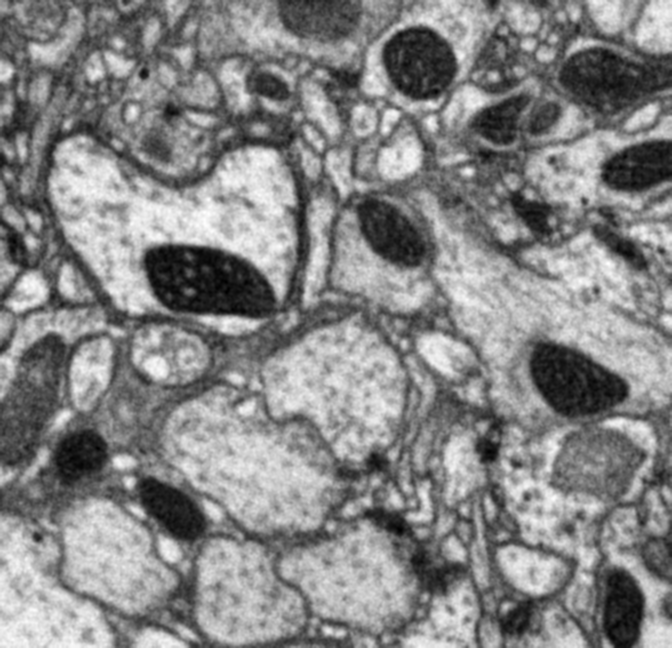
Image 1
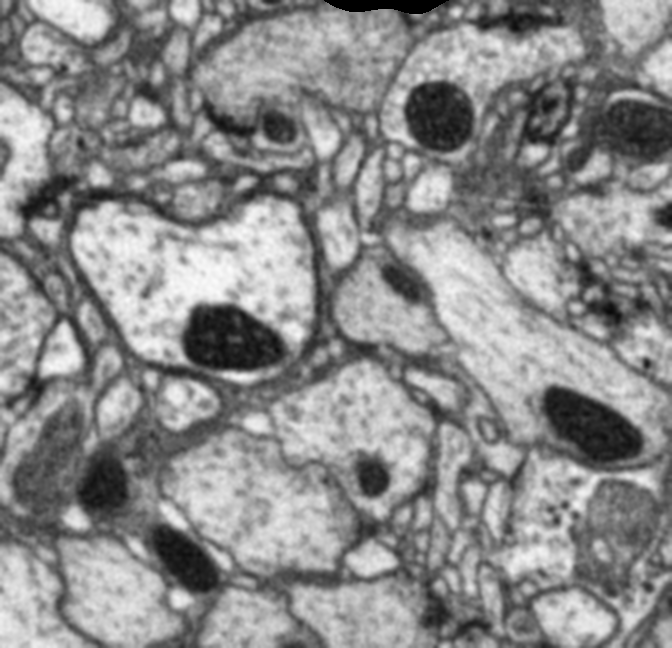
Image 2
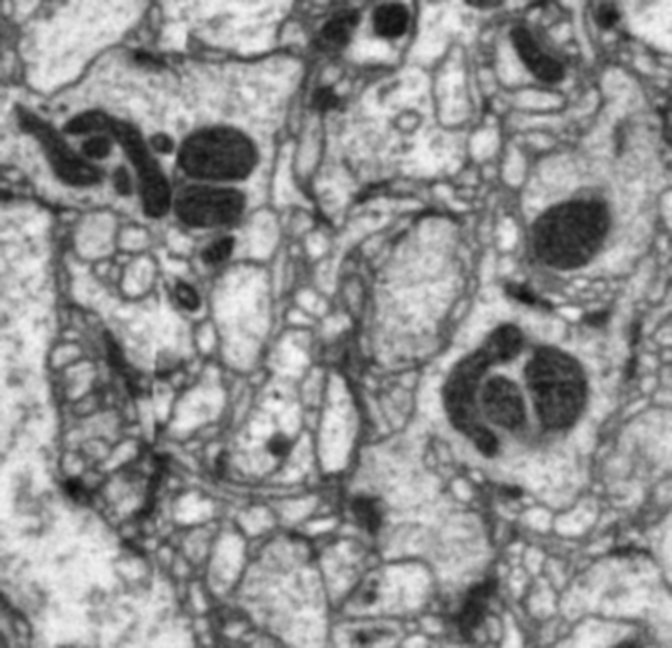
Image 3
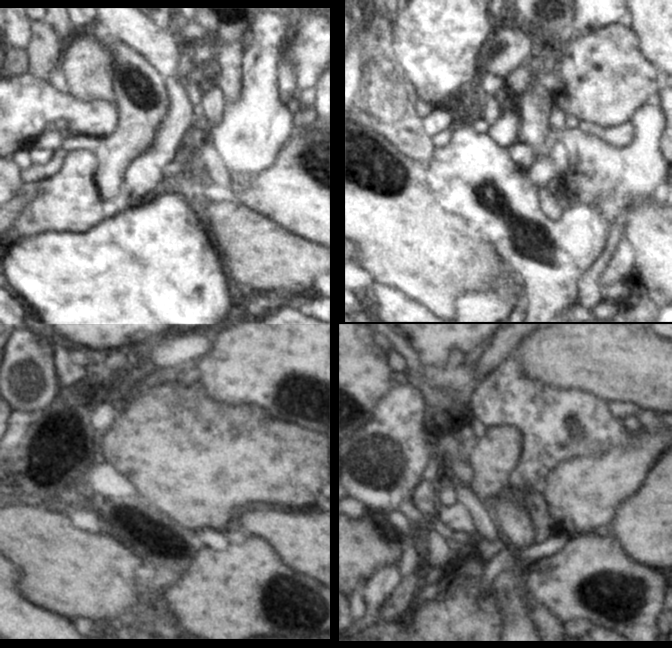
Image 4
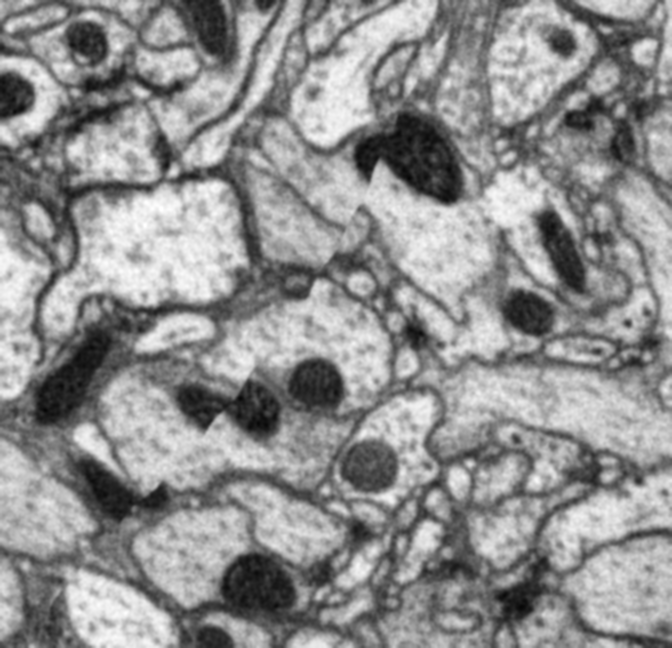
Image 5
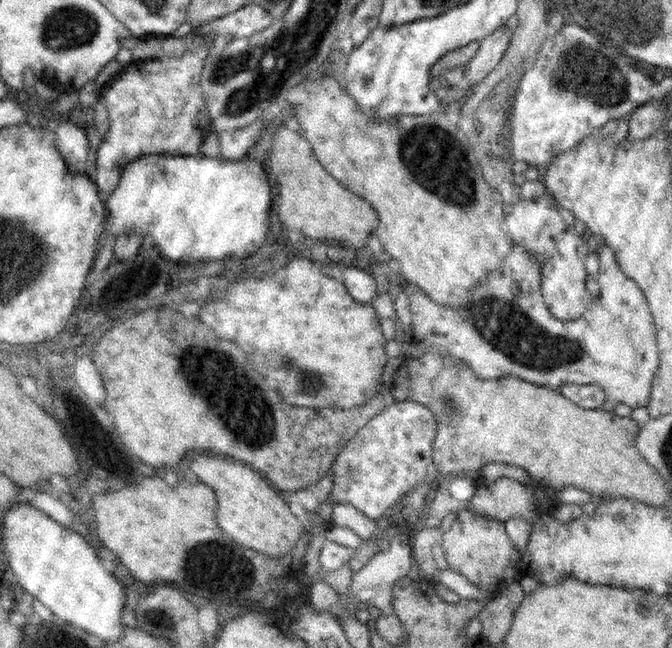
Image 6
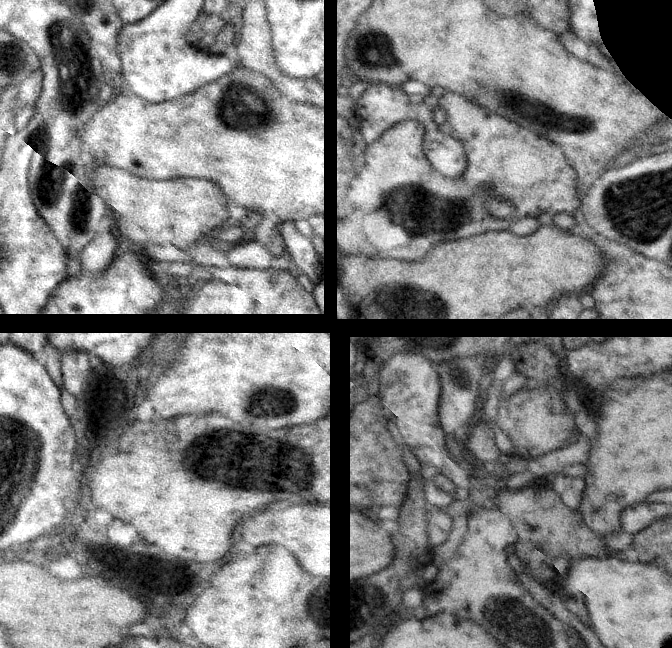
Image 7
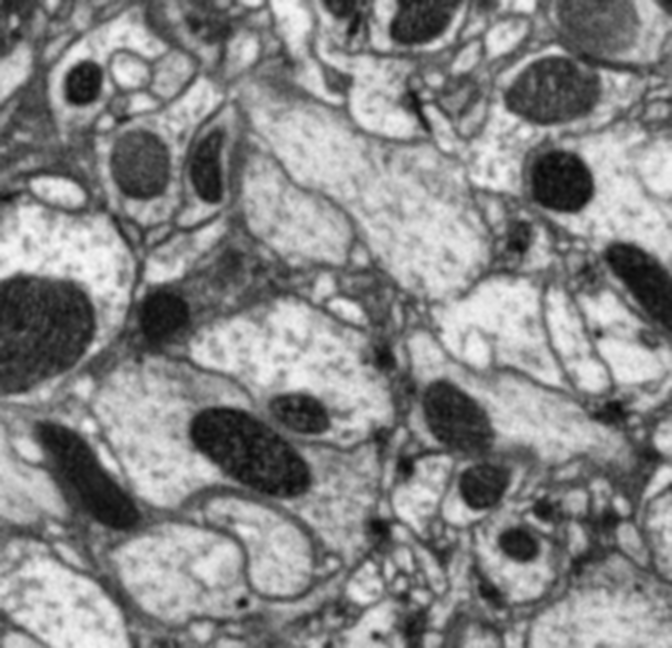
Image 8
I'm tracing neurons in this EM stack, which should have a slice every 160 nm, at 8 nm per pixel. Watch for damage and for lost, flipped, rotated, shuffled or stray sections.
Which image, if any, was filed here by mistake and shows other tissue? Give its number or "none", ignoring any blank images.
3

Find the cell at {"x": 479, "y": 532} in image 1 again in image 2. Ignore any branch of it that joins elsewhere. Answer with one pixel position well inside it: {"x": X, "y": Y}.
{"x": 496, "y": 507}

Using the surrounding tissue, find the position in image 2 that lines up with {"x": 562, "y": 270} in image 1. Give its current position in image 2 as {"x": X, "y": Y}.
{"x": 585, "y": 322}

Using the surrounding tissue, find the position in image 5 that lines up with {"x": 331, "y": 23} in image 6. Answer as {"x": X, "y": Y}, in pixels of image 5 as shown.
{"x": 267, "y": 44}

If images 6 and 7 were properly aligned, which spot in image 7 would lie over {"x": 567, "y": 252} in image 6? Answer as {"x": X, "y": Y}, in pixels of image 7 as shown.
{"x": 428, "y": 114}

